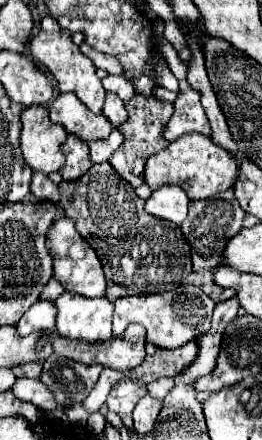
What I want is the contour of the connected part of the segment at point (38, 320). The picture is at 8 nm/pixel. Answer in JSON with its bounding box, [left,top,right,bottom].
[16,299,56,335]

